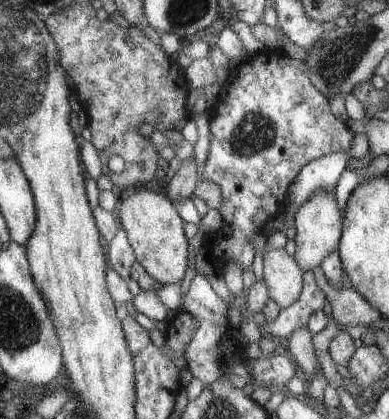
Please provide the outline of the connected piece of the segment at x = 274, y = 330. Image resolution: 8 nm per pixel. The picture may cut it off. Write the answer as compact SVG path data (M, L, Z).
M312 271L304 274L304 292L290 306L282 309L274 323L265 322L260 328L263 336L279 336L289 338L295 329L306 327L309 316L315 310L321 310L327 302L325 292L319 288L317 278Z

